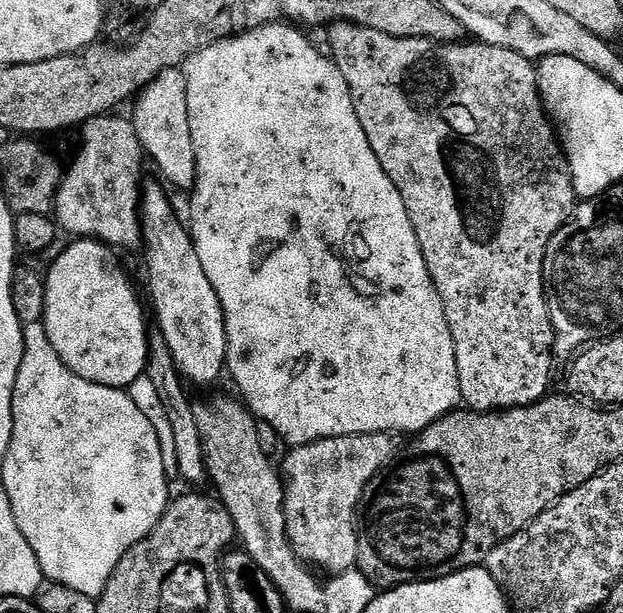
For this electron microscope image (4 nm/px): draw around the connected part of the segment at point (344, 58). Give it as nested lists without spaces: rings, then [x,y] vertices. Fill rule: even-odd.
[[[333,22],[328,28],[328,45],[330,47],[330,59],[340,71],[349,87],[350,98],[353,99],[353,107],[368,135],[369,145],[383,167],[385,174],[392,179],[393,185],[401,193],[405,210],[408,213],[409,222],[418,236],[417,248],[422,251],[422,257],[426,260],[428,277],[434,282],[434,292],[442,306],[444,325],[450,334],[452,342],[452,362],[458,368],[458,382],[456,388],[463,405],[467,410],[475,413],[493,413],[504,409],[520,409],[533,405],[535,401],[541,401],[547,396],[550,385],[550,369],[546,364],[550,357],[546,352],[554,345],[556,330],[550,321],[550,309],[546,306],[544,296],[544,282],[542,280],[542,262],[544,250],[555,240],[556,234],[567,224],[568,210],[575,204],[575,197],[567,181],[565,157],[558,137],[546,114],[541,97],[539,95],[539,81],[537,72],[529,60],[513,60],[512,71],[504,69],[498,63],[499,50],[482,42],[460,41],[449,44],[440,59],[433,63],[433,75],[428,77],[415,77],[420,67],[411,48],[411,42],[402,38],[384,36],[382,32],[374,29],[366,29],[350,22]],[[514,97],[522,101],[522,125],[514,125]],[[526,121],[534,125],[530,133],[526,133]],[[534,137],[542,137],[542,149],[534,145]]]

